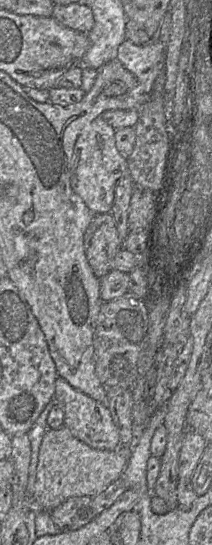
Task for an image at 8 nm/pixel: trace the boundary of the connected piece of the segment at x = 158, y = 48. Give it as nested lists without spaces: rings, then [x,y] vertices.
[[[125,39],[118,48],[116,59],[137,78],[144,92],[150,94],[164,68],[165,50],[158,39],[151,39],[143,45]]]

